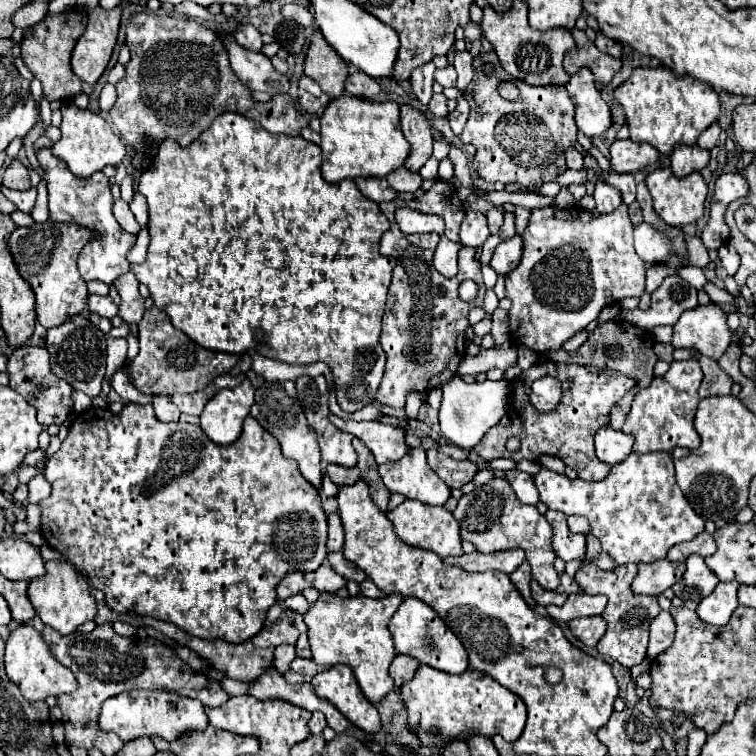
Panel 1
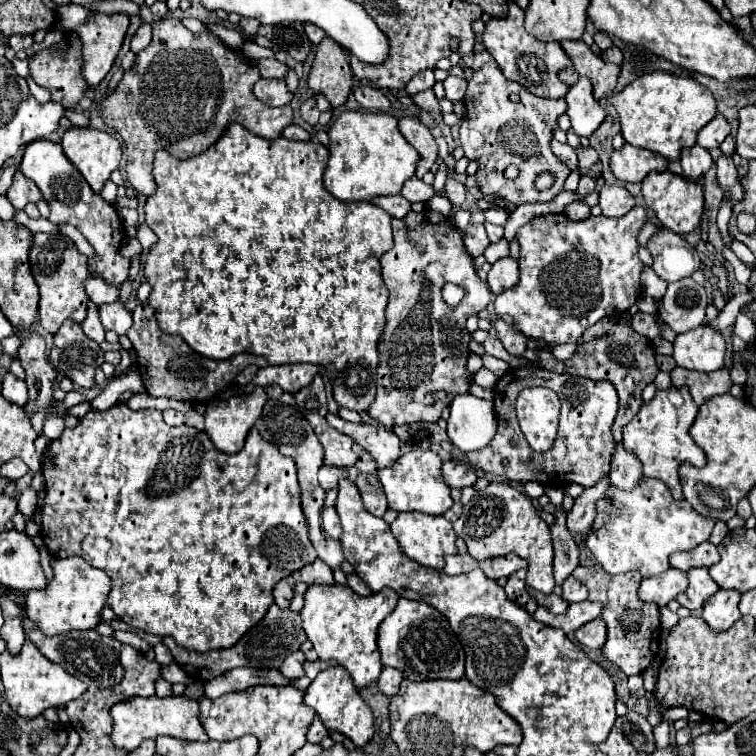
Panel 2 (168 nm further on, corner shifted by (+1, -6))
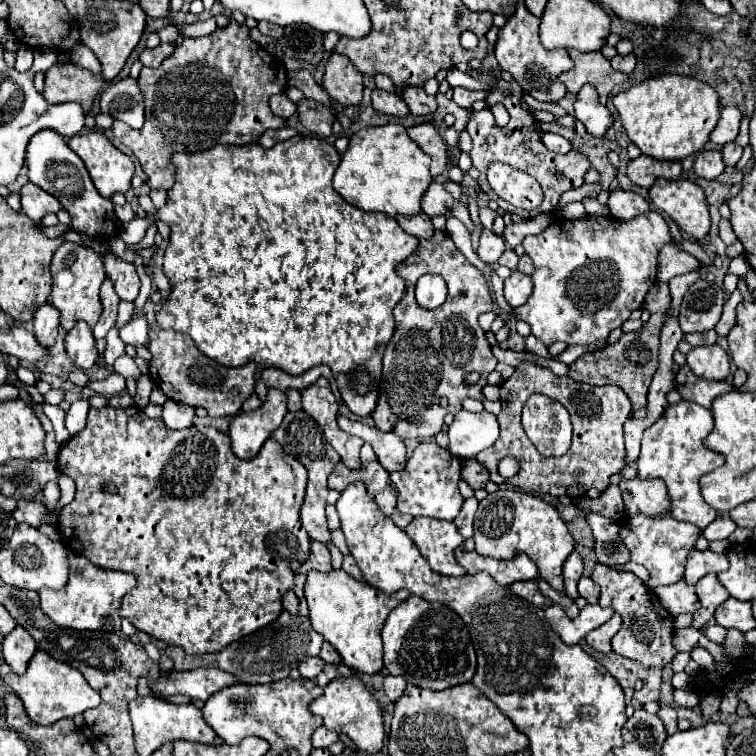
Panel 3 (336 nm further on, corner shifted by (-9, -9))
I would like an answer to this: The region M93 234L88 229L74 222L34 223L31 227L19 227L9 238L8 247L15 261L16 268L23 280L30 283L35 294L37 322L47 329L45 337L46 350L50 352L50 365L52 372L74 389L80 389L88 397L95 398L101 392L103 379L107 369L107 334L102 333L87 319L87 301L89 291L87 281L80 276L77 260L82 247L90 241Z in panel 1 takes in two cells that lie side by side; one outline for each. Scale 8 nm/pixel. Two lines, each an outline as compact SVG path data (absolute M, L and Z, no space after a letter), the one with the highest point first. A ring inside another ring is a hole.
M51 220L46 221L46 223L34 223L31 227L18 226L18 229L10 236L8 242L9 251L23 280L28 281L34 291L37 322L45 329L62 325L74 315L86 315L89 291L87 281L84 281L80 276L77 260L82 247L86 245L86 242L90 241L92 236L91 231L83 229L78 223L54 222Z
M74 315L62 325L47 329L46 350L50 352L52 372L74 389L80 389L88 397L95 398L101 392L107 369L107 334L90 324L86 315Z

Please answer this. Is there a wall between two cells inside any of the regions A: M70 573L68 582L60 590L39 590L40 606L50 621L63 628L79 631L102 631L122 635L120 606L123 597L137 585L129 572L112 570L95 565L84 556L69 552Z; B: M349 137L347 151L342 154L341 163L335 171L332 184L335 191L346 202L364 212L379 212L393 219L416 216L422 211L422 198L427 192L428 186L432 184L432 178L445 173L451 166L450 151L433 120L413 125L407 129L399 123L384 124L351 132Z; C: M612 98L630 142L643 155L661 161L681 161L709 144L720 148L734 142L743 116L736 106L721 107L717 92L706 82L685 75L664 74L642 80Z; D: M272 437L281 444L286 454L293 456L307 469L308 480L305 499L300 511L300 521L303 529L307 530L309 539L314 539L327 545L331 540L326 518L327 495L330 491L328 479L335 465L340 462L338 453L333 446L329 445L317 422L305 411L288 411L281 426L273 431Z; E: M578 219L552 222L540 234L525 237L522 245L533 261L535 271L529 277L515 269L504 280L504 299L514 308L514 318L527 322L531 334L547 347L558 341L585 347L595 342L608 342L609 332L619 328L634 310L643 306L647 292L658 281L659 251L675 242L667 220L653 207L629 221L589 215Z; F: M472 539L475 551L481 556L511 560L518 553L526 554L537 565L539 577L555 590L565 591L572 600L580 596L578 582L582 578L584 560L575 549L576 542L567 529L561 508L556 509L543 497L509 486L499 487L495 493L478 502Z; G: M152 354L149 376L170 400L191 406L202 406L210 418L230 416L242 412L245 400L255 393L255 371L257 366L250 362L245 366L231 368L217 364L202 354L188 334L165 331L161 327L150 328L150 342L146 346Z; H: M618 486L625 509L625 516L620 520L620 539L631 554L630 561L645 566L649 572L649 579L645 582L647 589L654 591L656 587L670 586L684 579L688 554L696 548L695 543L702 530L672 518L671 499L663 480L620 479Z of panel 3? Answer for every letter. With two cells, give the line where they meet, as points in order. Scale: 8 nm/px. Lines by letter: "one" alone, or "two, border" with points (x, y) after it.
A: one
B: two, border (406, 129), (408, 135), (430, 157), (429, 173), (432, 177)
C: two, border (721, 107), (719, 118), (709, 134), (709, 143)
D: one
E: two, border (532, 277), (532, 289), (528, 298), (514, 309)
F: two, border (575, 551), (566, 558), (561, 568), (564, 590)
G: one
H: two, border (669, 515), (649, 517), (643, 513), (636, 513), (633, 516), (625, 516)

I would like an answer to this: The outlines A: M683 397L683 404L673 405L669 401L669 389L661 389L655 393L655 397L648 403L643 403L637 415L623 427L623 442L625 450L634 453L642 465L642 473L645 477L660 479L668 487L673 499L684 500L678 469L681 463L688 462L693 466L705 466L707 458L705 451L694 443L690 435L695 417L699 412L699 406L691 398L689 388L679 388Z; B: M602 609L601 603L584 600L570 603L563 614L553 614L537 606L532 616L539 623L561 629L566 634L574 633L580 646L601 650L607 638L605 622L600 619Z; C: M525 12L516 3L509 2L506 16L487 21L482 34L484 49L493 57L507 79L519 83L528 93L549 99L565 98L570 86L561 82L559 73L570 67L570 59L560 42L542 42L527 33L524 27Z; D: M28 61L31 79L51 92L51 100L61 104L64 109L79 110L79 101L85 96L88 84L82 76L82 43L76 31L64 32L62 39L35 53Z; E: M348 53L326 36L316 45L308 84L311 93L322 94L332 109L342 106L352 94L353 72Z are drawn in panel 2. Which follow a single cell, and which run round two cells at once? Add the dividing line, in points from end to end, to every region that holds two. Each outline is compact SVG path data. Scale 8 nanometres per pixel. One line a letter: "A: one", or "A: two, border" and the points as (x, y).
A: one
B: two, border (599, 618), (593, 618), (582, 624), (574, 632)
C: one
D: one
E: one

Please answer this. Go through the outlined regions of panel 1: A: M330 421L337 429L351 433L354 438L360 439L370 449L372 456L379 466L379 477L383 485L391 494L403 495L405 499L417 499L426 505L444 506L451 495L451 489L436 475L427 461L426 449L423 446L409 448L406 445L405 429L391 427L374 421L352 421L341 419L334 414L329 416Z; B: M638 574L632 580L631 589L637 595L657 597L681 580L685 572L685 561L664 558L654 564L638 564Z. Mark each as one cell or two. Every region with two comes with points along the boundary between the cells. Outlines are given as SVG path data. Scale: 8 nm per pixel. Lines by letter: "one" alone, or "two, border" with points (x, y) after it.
A: two, border (409, 448), (401, 457), (379, 466)
B: one

